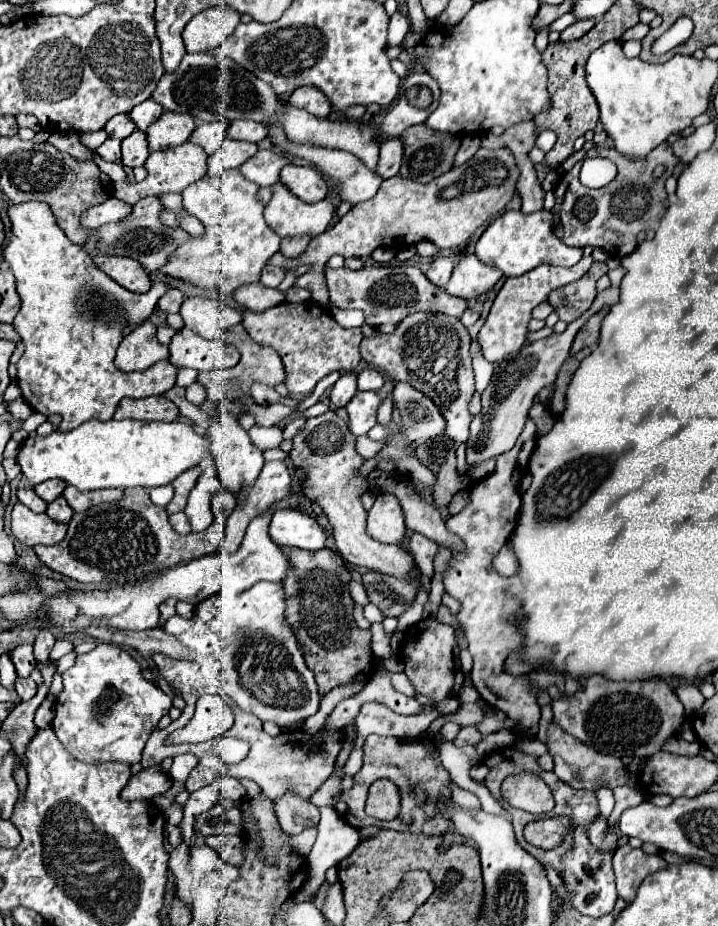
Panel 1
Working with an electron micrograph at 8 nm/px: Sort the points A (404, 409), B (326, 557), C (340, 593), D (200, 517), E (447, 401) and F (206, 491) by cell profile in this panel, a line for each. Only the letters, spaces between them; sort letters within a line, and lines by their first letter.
A
B C
D F
E

